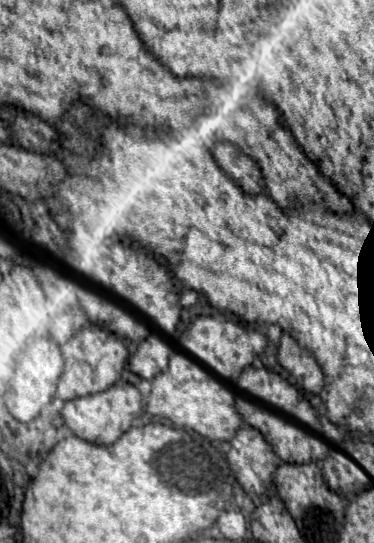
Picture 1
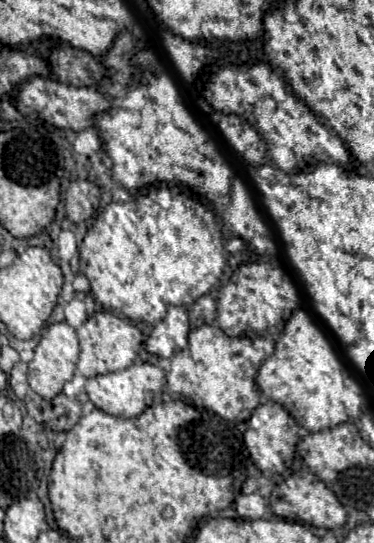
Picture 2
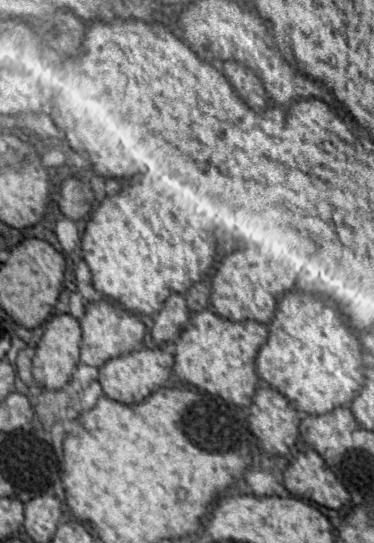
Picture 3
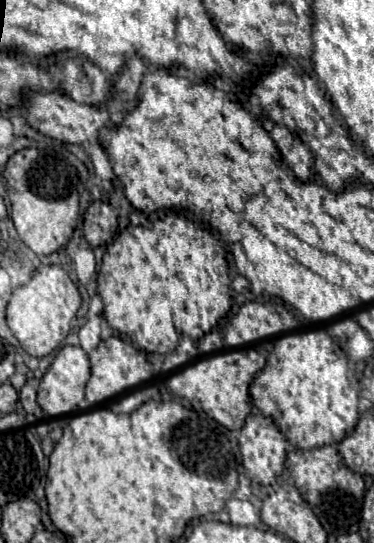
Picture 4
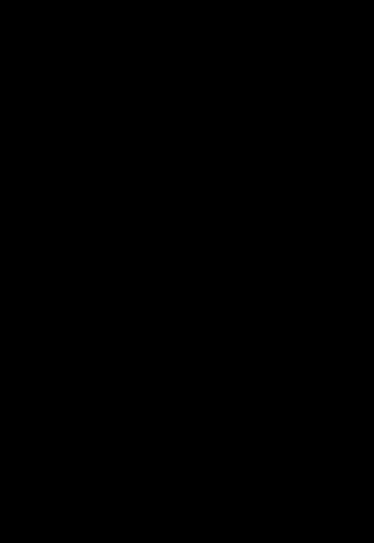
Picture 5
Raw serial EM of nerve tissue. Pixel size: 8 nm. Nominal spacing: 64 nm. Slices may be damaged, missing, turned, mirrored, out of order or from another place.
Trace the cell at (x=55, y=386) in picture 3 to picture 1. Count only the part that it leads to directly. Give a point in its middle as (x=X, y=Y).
(x=38, y=379)

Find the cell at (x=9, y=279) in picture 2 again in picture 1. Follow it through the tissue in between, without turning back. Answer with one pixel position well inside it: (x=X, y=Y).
(x=4, y=323)

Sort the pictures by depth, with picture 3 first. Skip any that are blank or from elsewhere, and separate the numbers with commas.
3, 4, 2, 1

